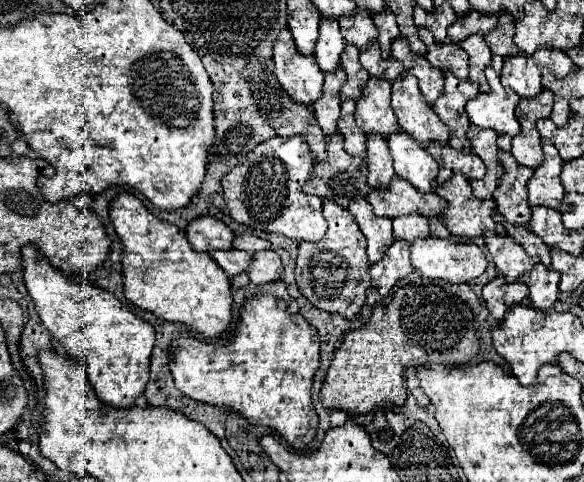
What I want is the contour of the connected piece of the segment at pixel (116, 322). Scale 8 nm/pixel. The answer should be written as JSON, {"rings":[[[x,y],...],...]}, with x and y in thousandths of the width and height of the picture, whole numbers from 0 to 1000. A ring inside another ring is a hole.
{"rings":[[[45,510],[38,535],[45,602],[86,697],[110,718],[116,739],[147,751],[154,793],[178,838],[223,851],[253,797],[264,680],[223,647],[195,610],[178,606],[161,589],[137,589],[113,577],[86,552],[62,510]]]}

